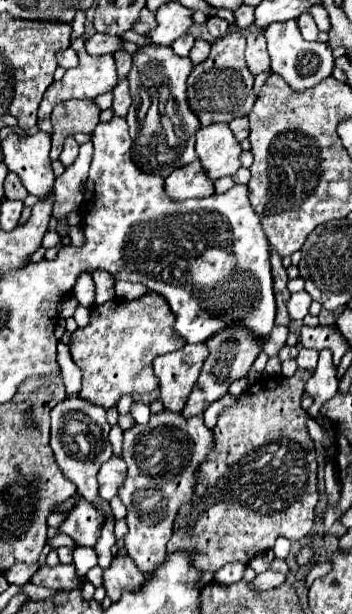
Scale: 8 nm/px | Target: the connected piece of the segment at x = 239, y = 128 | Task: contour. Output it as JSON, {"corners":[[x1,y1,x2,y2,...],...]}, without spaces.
{"corners":[[247,117,233,119,233,121,229,123,229,127,231,127,233,135,235,135,239,141,243,141,243,139,249,137,249,119,247,119]]}

